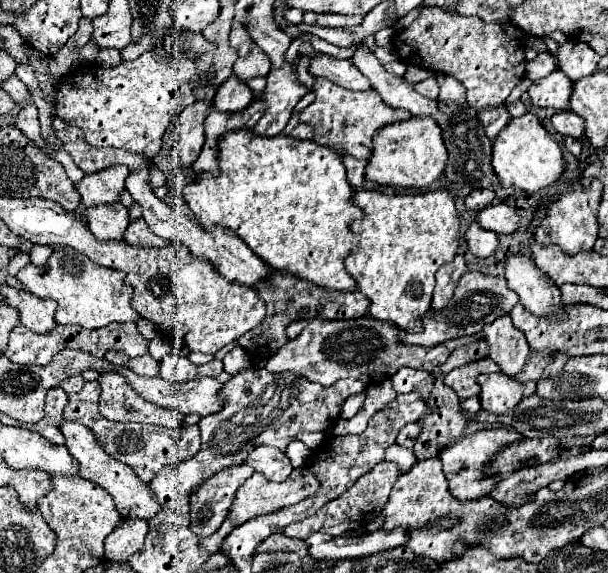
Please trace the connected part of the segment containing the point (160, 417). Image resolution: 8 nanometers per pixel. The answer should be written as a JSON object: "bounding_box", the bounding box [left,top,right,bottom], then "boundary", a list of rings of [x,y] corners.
{"bounding_box":[100,373,182,427],"boundary":[[[118,373],[100,375],[100,413],[110,421],[136,421],[150,423],[160,427],[180,427],[182,415],[172,409],[162,409],[154,403],[144,401],[134,393],[134,389],[126,383],[126,379]]]}

